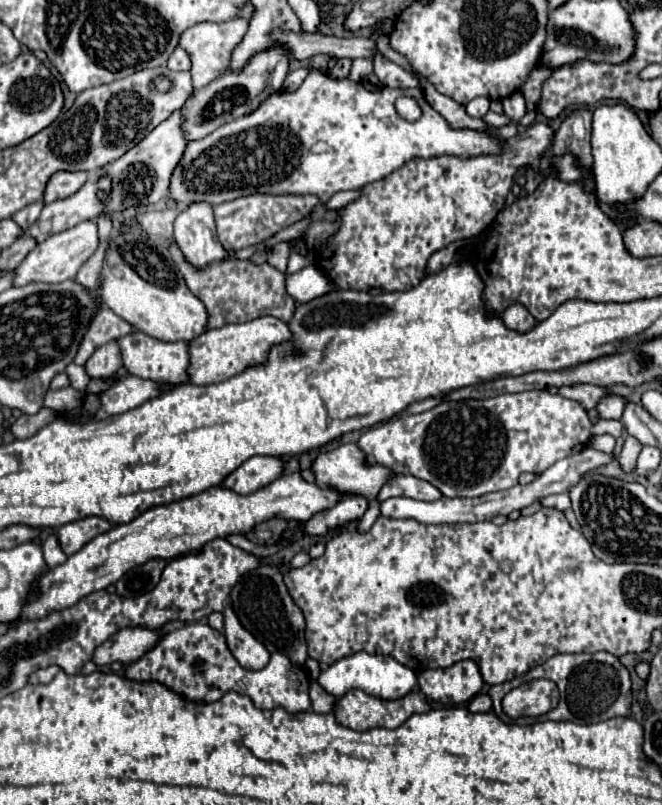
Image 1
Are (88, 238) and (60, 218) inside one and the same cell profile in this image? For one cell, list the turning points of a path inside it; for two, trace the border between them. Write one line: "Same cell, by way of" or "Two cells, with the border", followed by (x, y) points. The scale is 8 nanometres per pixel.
Two cells, with the border (37, 243), (45, 241), (50, 235), (71, 229), (78, 225), (78, 223), (82, 223), (82, 221), (93, 220)

